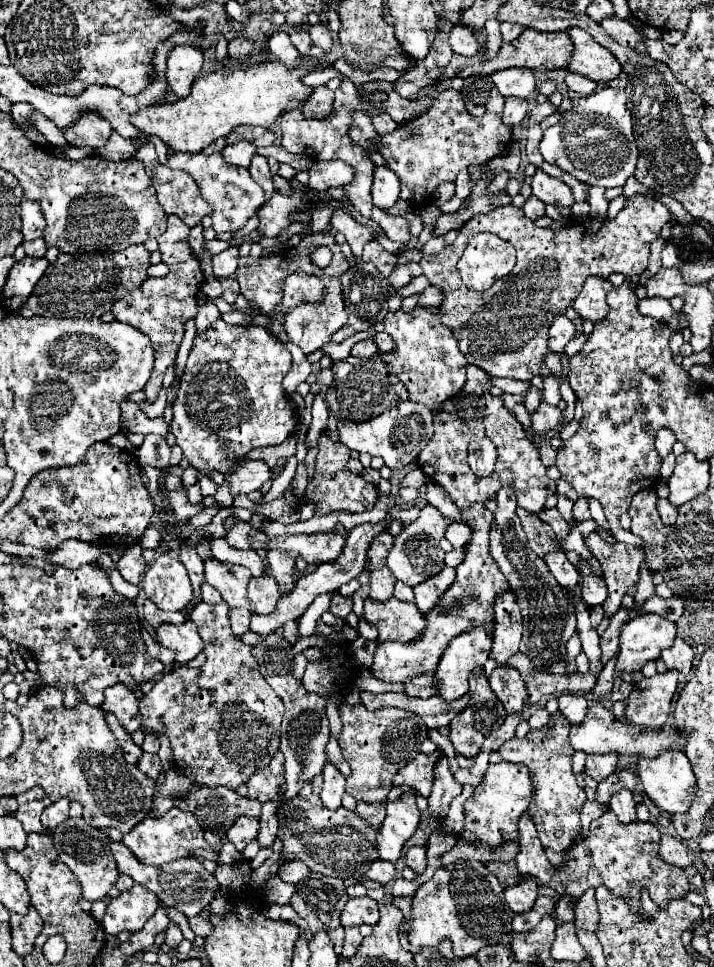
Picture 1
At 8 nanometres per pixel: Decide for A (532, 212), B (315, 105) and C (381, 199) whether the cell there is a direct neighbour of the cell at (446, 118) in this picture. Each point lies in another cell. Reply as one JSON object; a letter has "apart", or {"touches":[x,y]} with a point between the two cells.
{"A":"apart","B":"apart","C":{"touches":[398,179]}}

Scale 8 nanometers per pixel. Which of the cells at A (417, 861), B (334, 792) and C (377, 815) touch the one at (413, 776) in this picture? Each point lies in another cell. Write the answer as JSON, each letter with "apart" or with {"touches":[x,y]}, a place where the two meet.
{"A":"apart","B":"apart","C":"apart"}

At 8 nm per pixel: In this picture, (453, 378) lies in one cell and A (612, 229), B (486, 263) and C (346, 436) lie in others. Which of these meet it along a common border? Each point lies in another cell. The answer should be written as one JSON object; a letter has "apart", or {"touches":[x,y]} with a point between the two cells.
{"A":{"touches":[452,335]},"B":"apart","C":{"touches":[420,403]}}

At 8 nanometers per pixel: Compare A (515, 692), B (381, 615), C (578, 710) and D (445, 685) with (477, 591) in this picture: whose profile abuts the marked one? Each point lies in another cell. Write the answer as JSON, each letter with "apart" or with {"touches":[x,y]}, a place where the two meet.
{"A":"apart","B":{"touches":[411,639]},"C":"apart","D":{"touches":[458,635]}}

